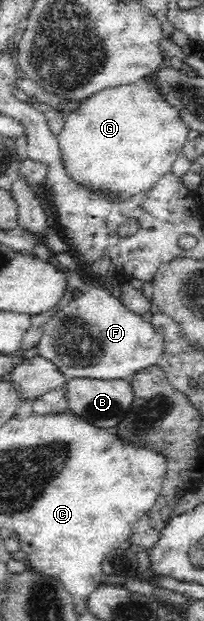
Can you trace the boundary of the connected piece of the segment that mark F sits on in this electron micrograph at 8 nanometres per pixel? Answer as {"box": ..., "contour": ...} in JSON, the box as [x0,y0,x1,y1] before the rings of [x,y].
{"box":[32,268,165,384],"contour":[[[64,268],[62,271],[67,277],[67,283],[71,288],[80,291],[81,295],[53,311],[43,326],[41,337],[32,354],[51,362],[63,376],[65,384],[75,378],[130,379],[131,375],[159,361],[165,347],[163,330],[153,327],[148,317],[137,315],[137,312],[126,308],[111,291],[85,283],[77,272],[69,272]]]}

